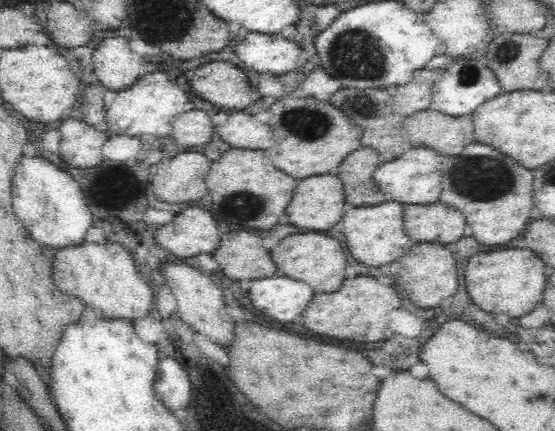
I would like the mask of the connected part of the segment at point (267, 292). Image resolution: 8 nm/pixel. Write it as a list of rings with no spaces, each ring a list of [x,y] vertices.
[[[282,274],[251,280],[252,286],[246,291],[252,304],[278,322],[292,322],[306,310],[314,296],[314,290]]]

